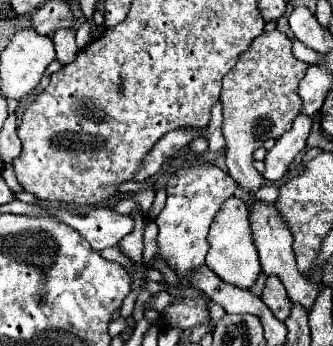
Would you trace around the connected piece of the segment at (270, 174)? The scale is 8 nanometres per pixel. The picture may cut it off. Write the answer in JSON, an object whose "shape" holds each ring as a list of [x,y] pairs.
{"shape":[[[299,115],[293,121],[293,127],[277,139],[275,147],[271,151],[267,151],[267,157],[263,161],[265,163],[263,177],[267,181],[279,181],[287,173],[289,163],[305,149],[309,131],[311,131],[311,117]]]}

